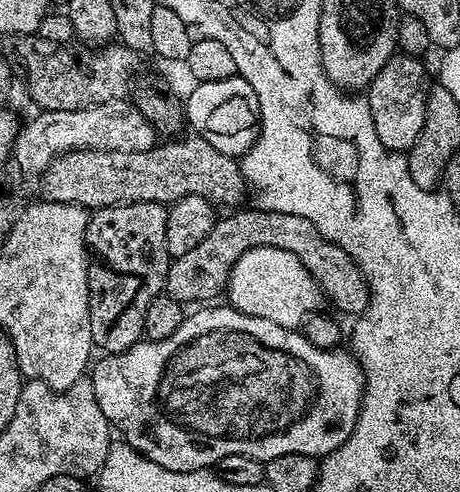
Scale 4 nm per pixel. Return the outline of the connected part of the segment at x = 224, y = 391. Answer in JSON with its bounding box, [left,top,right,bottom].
[89,305,363,471]

